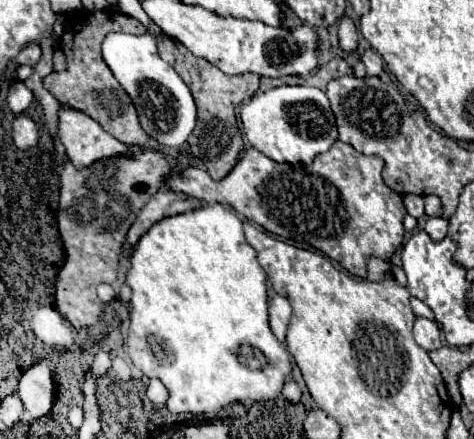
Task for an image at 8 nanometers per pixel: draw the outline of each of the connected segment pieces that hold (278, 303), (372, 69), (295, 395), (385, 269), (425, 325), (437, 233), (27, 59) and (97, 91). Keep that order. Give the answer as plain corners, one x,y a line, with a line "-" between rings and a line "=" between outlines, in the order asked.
274,295
270,299
270,327
272,327
272,333
284,341
286,337
286,329
288,329
288,321
290,321
290,313
292,313
292,307
288,303
288,299
280,297
280,295
=
366,49
362,55
362,61
366,65
366,75
380,75
384,69
382,57
374,49
=
292,377
286,379
284,383
284,389
282,389
282,395
286,401
292,401
292,403
300,403
300,389
296,385
296,381
=
372,257
368,261
368,279
370,281
382,281
388,275
392,275
392,269
390,269
390,265
386,261
376,259
376,257
=
416,317
414,339
426,351
434,351
434,349
440,349
442,347
438,325
434,321
430,321
430,319
424,319
424,317
=
430,217
426,221
424,231
432,237
432,241
442,241
446,237
446,231
448,231
448,221
444,217
=
28,45
20,51
20,55
16,57
16,61
19,65
34,66
34,63
38,63
42,55
42,49
40,45
=
102,11
102,13
90,13
84,21
78,23
78,41
76,41
76,23
68,25
62,37
60,37
60,47
66,55
66,69
62,73
50,73
44,77
44,87
58,99
60,105
74,107
86,115
90,115
94,121
98,121
104,131
108,131
112,137
126,145
146,145
148,135
140,127
138,113
134,109
134,103
130,101
128,93
122,89
122,85
116,81
108,65
104,63
100,55
100,45
102,39
112,33
112,31
138,31
140,35
146,31
146,27
136,21
134,17
128,17
124,13
114,13
114,11

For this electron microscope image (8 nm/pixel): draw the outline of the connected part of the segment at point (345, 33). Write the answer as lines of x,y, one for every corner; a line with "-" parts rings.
344,15
340,19
338,26
338,41
340,41
340,47
350,53
356,49
358,45
358,31
356,31
356,25
348,15

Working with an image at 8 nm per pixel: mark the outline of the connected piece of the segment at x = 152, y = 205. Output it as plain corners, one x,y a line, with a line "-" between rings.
158,191
146,205
144,209
138,213
138,219
134,221
134,225
130,227
126,241
122,245
122,255
130,257
134,245
138,243
138,239
158,221
162,221
164,217
172,217
178,213
188,213
192,209
198,207
198,199
186,197
182,193
174,193
174,191

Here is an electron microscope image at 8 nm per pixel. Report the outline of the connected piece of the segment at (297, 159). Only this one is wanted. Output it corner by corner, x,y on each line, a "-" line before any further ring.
282,85
256,93
248,103
242,105
240,119
252,147
278,163
310,165
318,153
328,151
338,139
328,97
316,87

